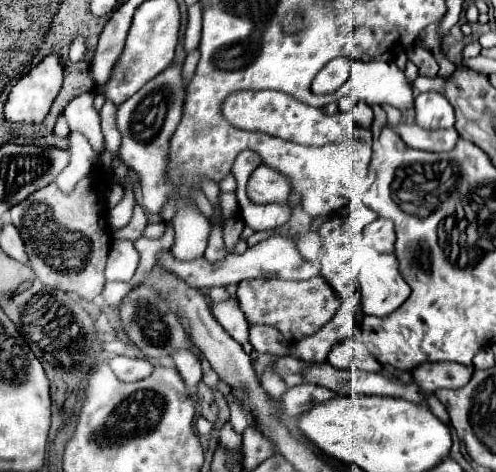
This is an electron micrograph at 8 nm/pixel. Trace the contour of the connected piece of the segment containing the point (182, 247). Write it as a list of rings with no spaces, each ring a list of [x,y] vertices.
[[[182,207],[172,219],[172,225],[176,231],[176,237],[170,253],[178,261],[194,261],[204,257],[212,223],[198,209]]]

